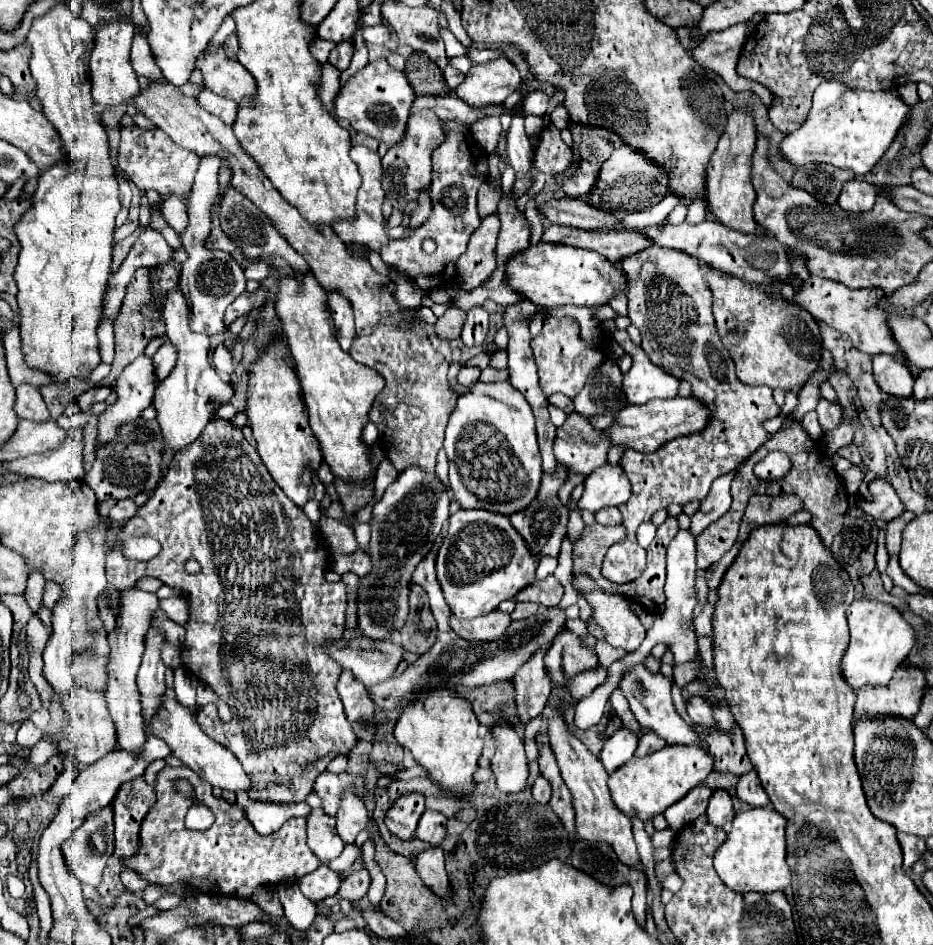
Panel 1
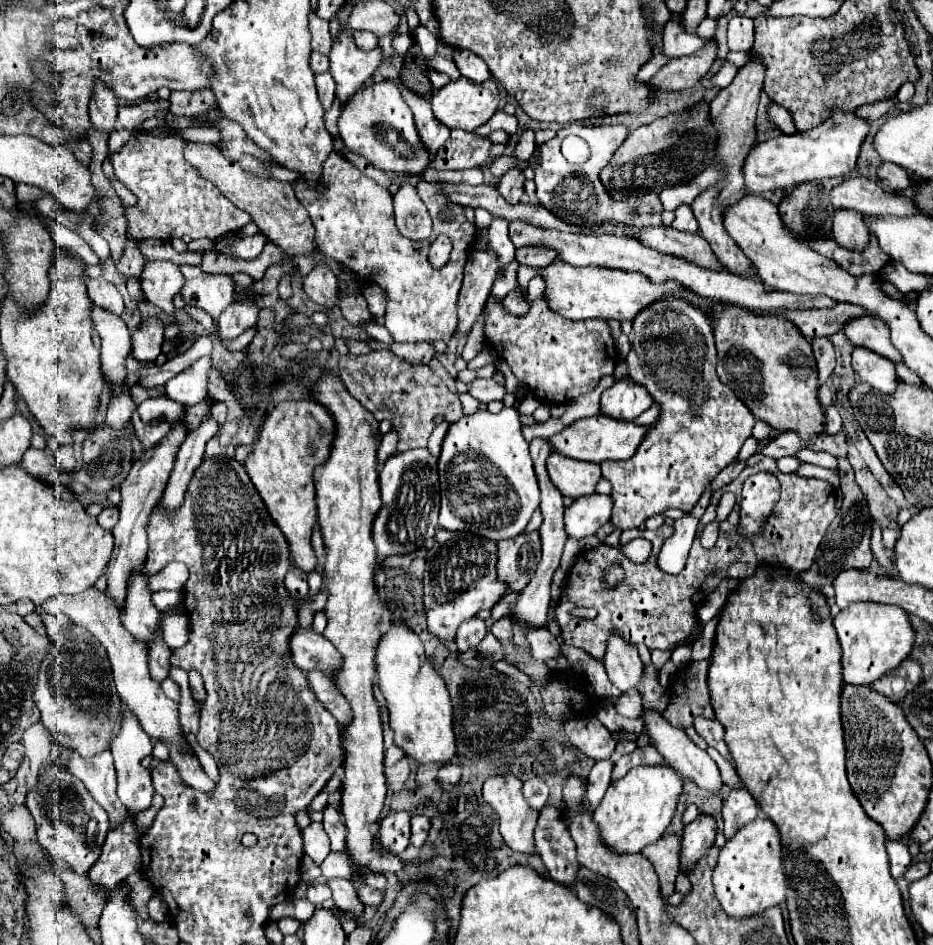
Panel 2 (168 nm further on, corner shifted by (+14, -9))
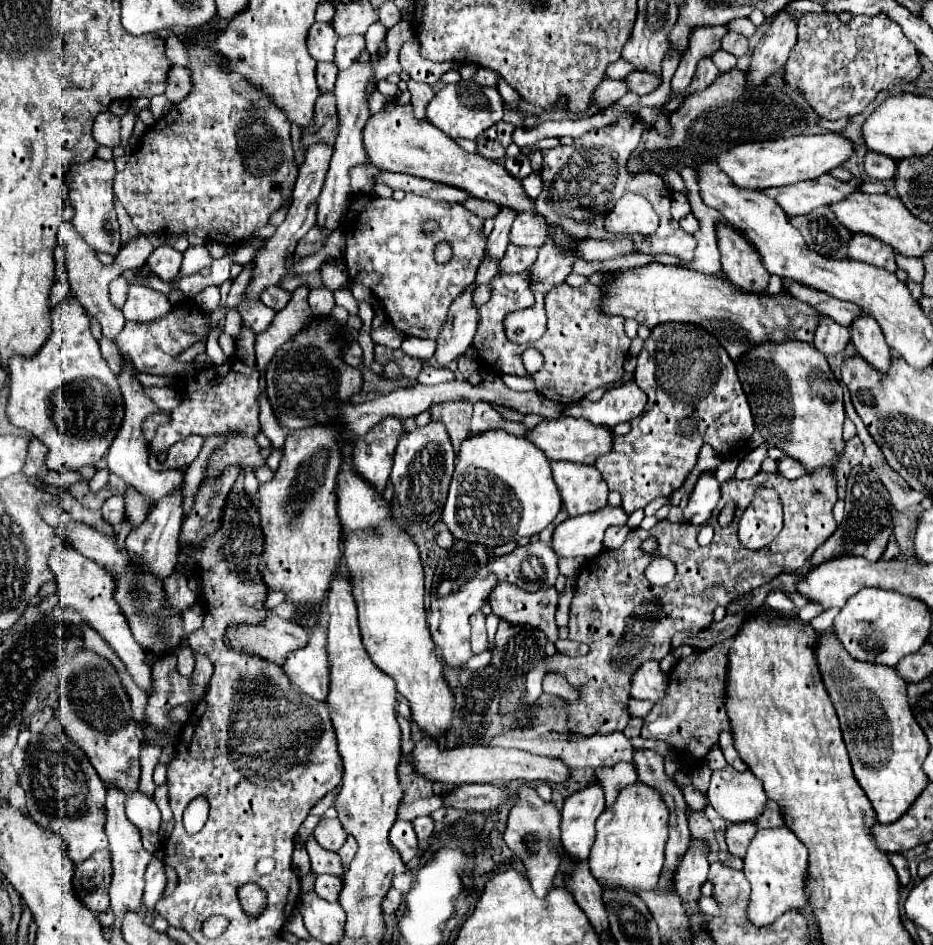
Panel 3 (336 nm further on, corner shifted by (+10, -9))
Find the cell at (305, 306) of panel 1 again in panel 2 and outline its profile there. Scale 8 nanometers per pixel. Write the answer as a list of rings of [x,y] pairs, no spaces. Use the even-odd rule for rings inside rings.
[[[324,372],[322,378],[316,384],[314,398],[322,402],[336,418],[338,430],[334,440],[334,450],[330,452],[330,458],[324,466],[316,470],[316,504],[318,504],[318,526],[322,530],[324,548],[326,548],[326,564],[322,568],[322,582],[328,588],[328,602],[324,606],[328,624],[322,636],[330,640],[336,650],[342,654],[342,666],[332,672],[332,682],[340,690],[340,694],[350,702],[352,708],[352,720],[342,726],[342,748],[344,748],[344,778],[342,778],[342,798],[340,798],[340,812],[344,816],[344,822],[348,826],[348,838],[346,838],[346,852],[352,862],[352,880],[362,884],[362,872],[372,870],[378,874],[386,872],[400,872],[402,860],[398,856],[386,856],[376,848],[376,824],[380,820],[380,812],[384,808],[386,798],[386,778],[384,778],[384,742],[382,742],[382,722],[380,722],[380,708],[378,700],[374,698],[374,650],[378,646],[378,624],[382,612],[386,612],[386,600],[382,594],[378,594],[374,584],[374,570],[378,566],[376,546],[372,540],[372,524],[374,518],[382,506],[380,500],[380,486],[378,486],[378,458],[376,450],[380,446],[380,432],[378,432],[378,420],[356,400],[348,394],[348,390],[342,386],[342,382],[332,376],[330,372]]]

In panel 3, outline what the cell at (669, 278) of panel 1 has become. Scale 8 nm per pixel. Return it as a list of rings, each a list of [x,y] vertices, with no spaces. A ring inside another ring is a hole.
[[[668,322],[662,326],[654,326],[650,336],[644,340],[644,348],[638,354],[638,366],[634,372],[636,384],[646,392],[648,404],[642,412],[642,418],[634,418],[632,430],[626,436],[614,438],[612,452],[600,456],[596,460],[596,468],[602,472],[610,490],[618,490],[622,496],[622,508],[630,516],[636,510],[642,510],[656,498],[670,496],[678,488],[684,486],[688,474],[694,470],[698,462],[700,448],[710,444],[718,456],[730,458],[728,450],[722,450],[722,442],[738,442],[750,440],[754,434],[754,418],[736,376],[736,368],[728,352],[720,346],[720,342],[708,332],[694,324]],[[726,412],[734,412],[734,426],[720,426],[720,418]]]

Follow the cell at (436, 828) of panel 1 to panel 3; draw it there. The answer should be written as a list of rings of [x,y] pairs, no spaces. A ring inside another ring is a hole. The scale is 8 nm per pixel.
[[[420,816],[420,818],[416,818],[412,824],[414,824],[414,830],[416,830],[418,840],[426,840],[426,838],[430,838],[430,836],[432,836],[434,822],[432,822],[432,818],[430,818],[430,816]]]

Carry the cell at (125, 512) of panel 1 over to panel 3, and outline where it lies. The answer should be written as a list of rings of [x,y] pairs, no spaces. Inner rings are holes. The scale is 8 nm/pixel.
[[[116,494],[116,496],[112,496],[112,498],[108,498],[104,502],[102,518],[112,526],[116,526],[116,524],[120,524],[124,520],[124,500],[122,500],[120,494]]]

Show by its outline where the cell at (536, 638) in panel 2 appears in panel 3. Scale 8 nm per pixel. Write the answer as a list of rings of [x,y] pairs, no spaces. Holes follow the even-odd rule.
[[[498,582],[488,598],[492,612],[514,626],[530,626],[532,630],[542,630],[548,642],[558,640],[558,626],[554,622],[558,594],[554,586],[526,592],[518,586]]]

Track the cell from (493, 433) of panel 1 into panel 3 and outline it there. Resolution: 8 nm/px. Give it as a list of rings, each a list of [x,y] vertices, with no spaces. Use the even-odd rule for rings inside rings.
[[[492,428],[474,434],[462,442],[454,476],[450,482],[448,500],[442,512],[442,522],[456,538],[484,544],[488,548],[496,548],[510,540],[520,540],[542,532],[556,518],[560,508],[562,508],[562,498],[552,480],[550,462],[542,454],[542,450],[538,450],[528,438],[512,436],[502,428]]]

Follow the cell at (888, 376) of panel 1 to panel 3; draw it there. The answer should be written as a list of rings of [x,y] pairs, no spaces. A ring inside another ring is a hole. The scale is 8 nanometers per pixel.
[[[864,314],[852,324],[850,334],[860,358],[864,358],[880,374],[886,374],[892,364],[892,356],[878,322],[874,322],[874,318]]]

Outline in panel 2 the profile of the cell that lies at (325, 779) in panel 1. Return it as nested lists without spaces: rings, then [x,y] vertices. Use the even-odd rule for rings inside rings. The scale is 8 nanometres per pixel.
[[[328,806],[324,810],[324,828],[332,840],[332,850],[340,852],[346,848],[346,826],[340,818],[340,812],[334,806]]]

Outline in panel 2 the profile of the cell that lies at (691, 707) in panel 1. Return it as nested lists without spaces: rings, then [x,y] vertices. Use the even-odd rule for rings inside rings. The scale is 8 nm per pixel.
[[[696,718],[694,722],[694,728],[696,732],[708,742],[708,746],[716,748],[726,760],[730,760],[730,750],[724,742],[724,726],[718,722],[718,720],[706,720],[706,718]]]

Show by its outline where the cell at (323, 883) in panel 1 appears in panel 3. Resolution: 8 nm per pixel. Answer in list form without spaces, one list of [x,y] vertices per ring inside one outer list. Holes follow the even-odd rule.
[[[318,876],[314,882],[314,890],[320,898],[328,900],[328,902],[338,902],[338,894],[342,892],[342,876]]]

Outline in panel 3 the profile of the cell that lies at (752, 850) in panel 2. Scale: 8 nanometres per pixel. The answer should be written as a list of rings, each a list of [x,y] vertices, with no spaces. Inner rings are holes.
[[[786,826],[764,828],[756,832],[744,856],[744,874],[752,886],[752,894],[748,900],[748,918],[754,926],[768,926],[786,910],[790,908],[798,910],[806,904],[804,894],[806,862],[808,862],[806,846]]]

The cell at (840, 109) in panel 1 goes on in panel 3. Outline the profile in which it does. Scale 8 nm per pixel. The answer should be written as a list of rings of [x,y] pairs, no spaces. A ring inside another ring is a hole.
[[[818,134],[818,136],[792,136],[766,142],[746,142],[734,146],[726,154],[720,154],[720,170],[728,174],[734,186],[744,190],[766,190],[774,186],[796,184],[814,180],[838,166],[842,166],[854,154],[854,144],[842,134]]]

